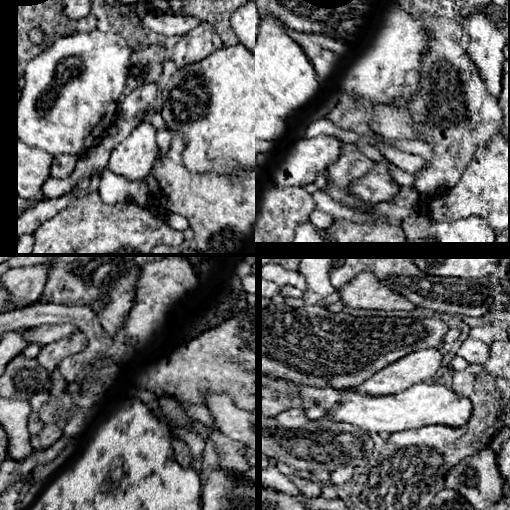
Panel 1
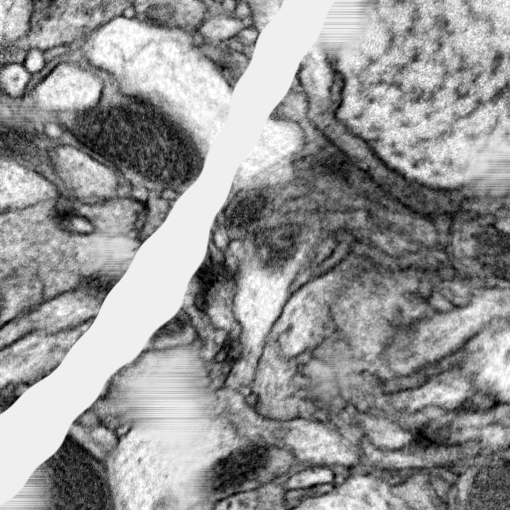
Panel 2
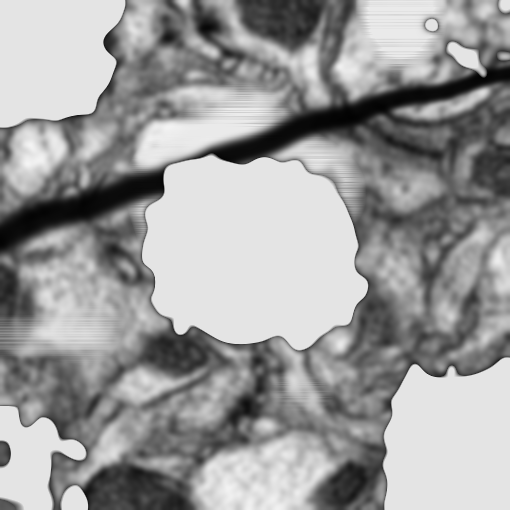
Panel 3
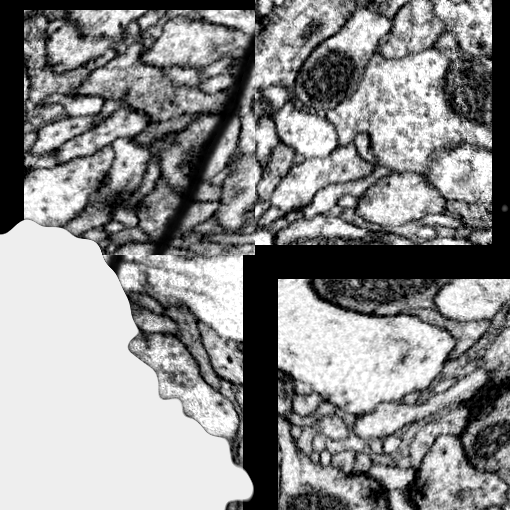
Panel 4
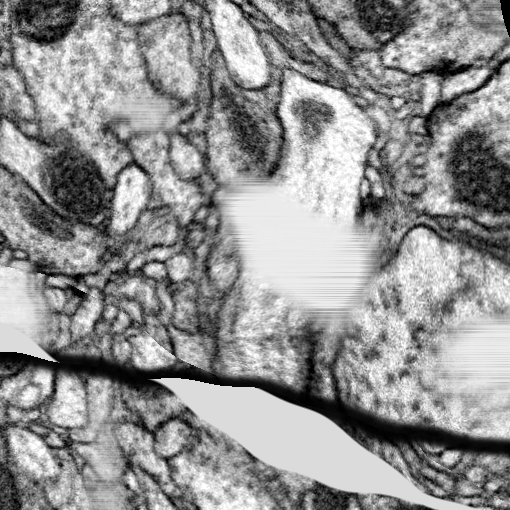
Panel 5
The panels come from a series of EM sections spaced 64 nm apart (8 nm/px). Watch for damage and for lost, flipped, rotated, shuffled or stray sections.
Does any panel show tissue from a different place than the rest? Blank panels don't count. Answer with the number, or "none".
none

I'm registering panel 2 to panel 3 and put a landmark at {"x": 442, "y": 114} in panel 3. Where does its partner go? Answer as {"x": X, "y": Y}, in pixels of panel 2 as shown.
{"x": 439, "y": 180}

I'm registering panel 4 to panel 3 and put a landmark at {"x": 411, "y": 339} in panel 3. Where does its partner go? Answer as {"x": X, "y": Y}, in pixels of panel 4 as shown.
{"x": 165, "y": 148}

